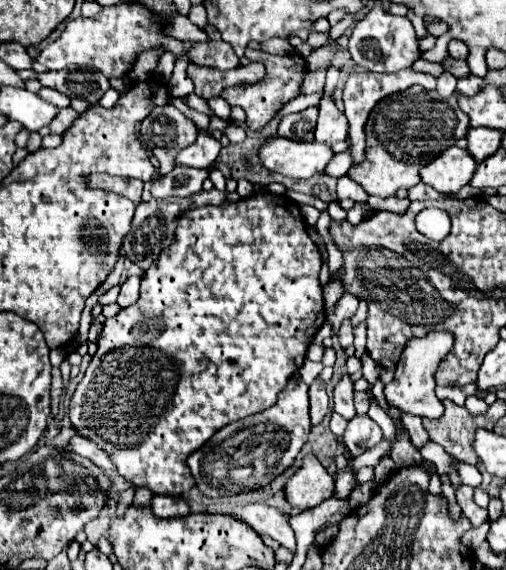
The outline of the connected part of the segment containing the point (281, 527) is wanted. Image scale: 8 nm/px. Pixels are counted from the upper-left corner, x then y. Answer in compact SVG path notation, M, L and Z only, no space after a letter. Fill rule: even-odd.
M245 505L233 511L235 517L247 521L259 535L269 535L275 541L279 541L283 547L287 547L291 553L295 549L295 537L293 529L287 523L287 517L269 505Z

